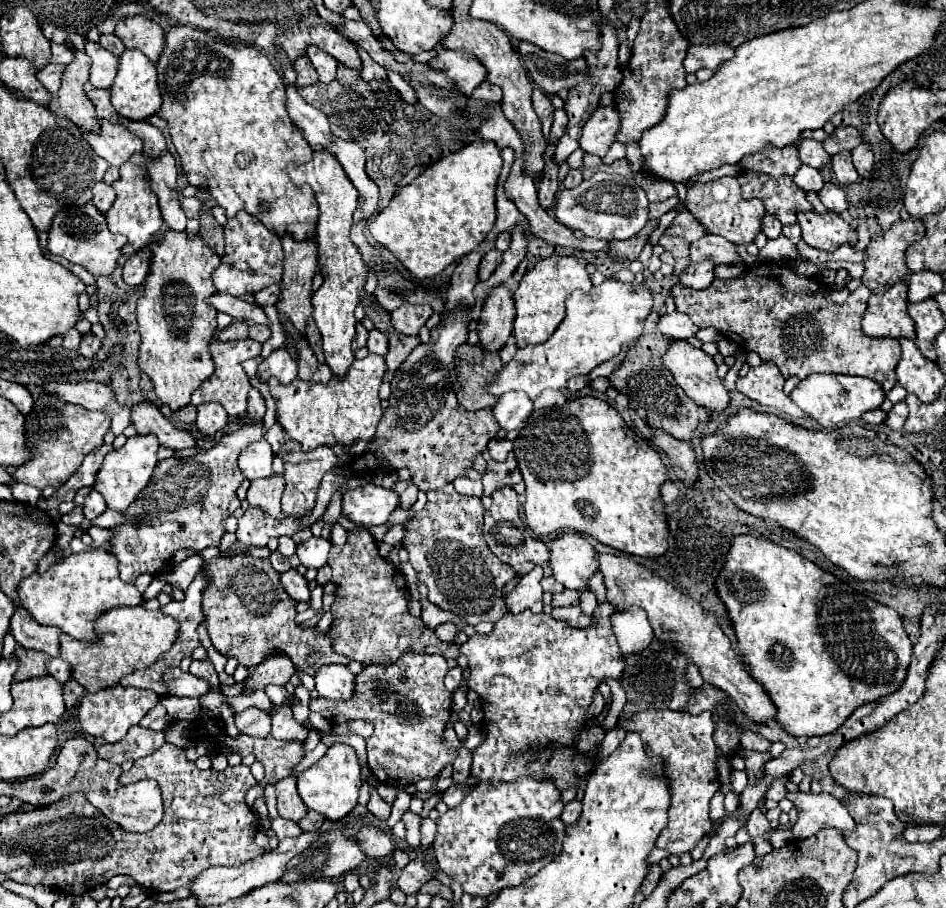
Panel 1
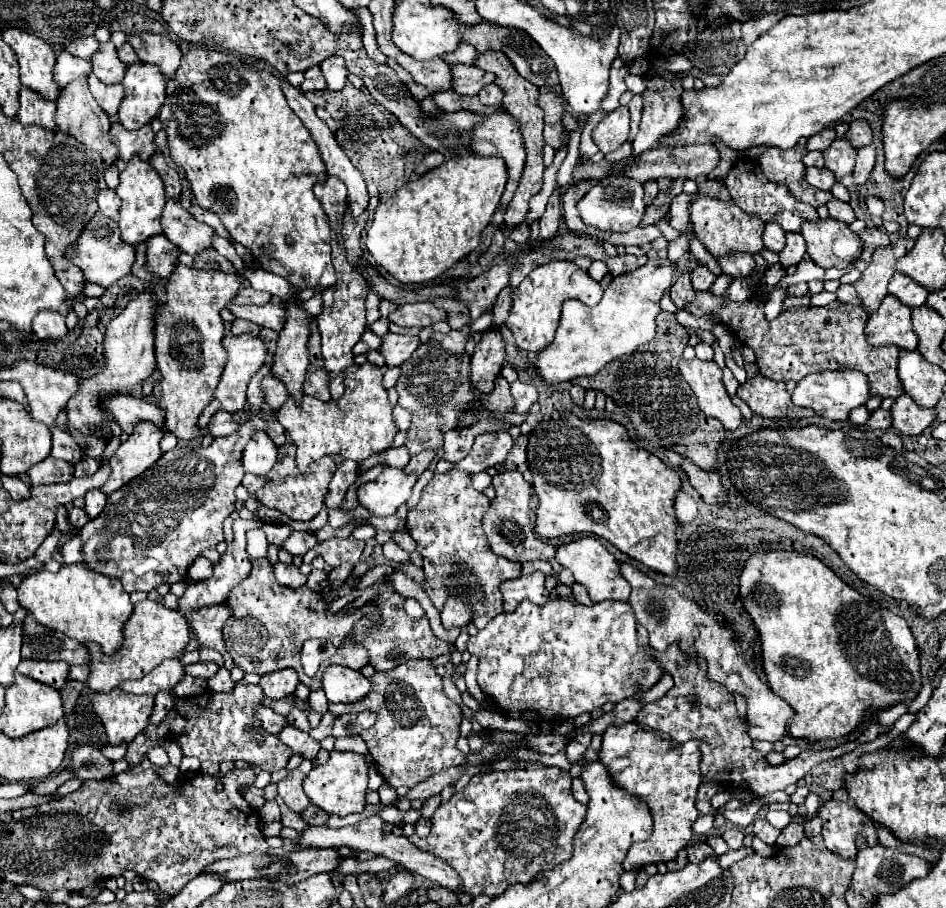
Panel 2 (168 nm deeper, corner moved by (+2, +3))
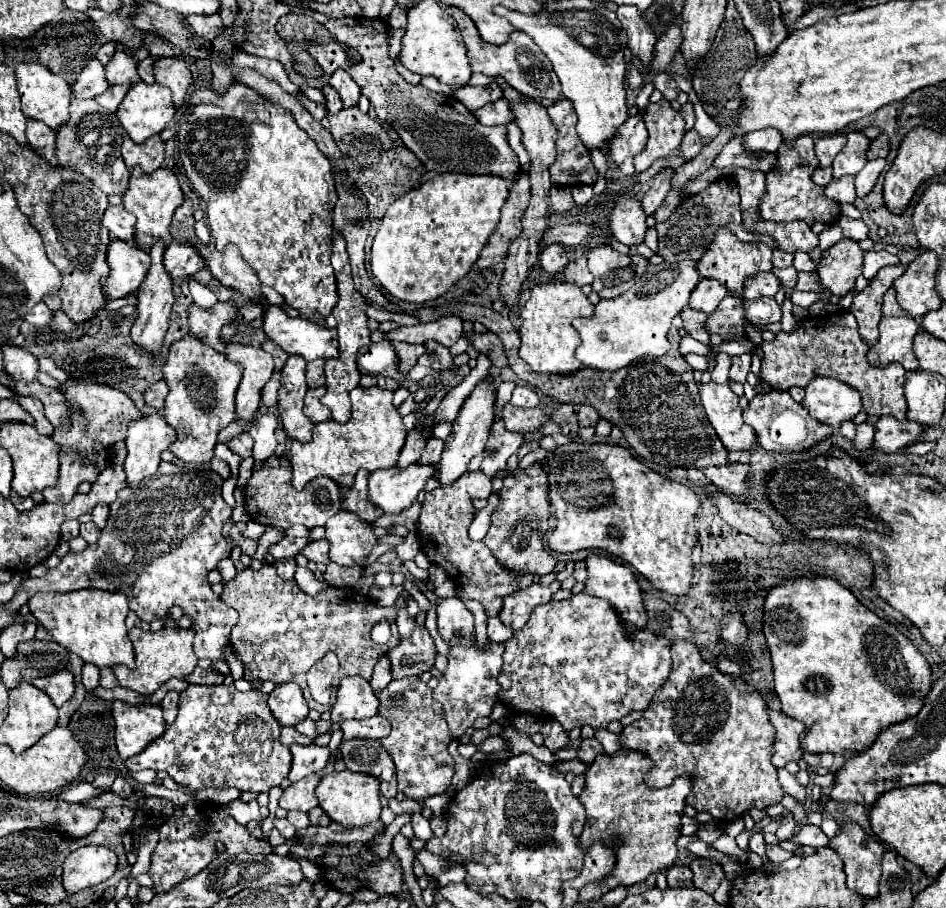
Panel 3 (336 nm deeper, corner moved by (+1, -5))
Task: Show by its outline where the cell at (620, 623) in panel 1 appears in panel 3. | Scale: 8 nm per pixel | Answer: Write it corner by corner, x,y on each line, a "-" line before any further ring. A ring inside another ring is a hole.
679,640
671,644
671,660
673,668
667,678
667,684
659,688
655,700
649,704
643,716
633,724
625,726
619,736
623,748
647,752
655,762
653,772
647,776
649,786
663,788
673,778
681,774
691,774
693,788
687,796
687,802
697,812
709,812
717,822
733,820
749,812
751,808
765,810
767,806
781,802
785,790
781,788
777,770
771,762
771,744
775,730
767,720
767,704
761,694
745,682
733,682
713,664
705,664
693,642

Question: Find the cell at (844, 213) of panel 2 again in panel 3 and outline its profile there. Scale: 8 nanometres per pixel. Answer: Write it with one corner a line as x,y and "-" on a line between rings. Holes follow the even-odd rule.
841,216
837,224
843,228
845,238
851,238
851,240
861,240
861,238
867,238
869,234
869,228
863,224
863,220
851,220
847,216

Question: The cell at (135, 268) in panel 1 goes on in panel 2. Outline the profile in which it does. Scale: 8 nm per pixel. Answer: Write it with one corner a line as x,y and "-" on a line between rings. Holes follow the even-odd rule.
164,234
154,236
146,244
148,244
148,252
146,252
146,258
148,258
146,266
148,266
148,270
158,274
160,278
168,278
172,274
176,262
178,262
180,248
170,244
170,240
166,240

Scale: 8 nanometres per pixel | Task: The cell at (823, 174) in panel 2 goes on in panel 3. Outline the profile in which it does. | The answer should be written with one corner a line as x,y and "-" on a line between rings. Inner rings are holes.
843,176
843,178
837,178
837,180
831,180
823,192
827,198
831,200
837,200
837,202
847,202
847,204
853,204
855,202
855,186
853,186
853,176

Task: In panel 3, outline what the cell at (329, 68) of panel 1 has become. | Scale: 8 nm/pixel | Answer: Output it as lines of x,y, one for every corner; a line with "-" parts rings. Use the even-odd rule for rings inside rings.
341,68
335,70
335,72
331,74
331,78
329,78
329,84
339,92
345,108
357,104
361,90
359,90
359,86
353,82
353,78
351,78
345,70
341,70

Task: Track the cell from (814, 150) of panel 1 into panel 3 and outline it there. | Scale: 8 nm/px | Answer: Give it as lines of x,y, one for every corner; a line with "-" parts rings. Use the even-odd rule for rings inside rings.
827,166
827,168
817,168
817,170
813,170
813,174
811,174
811,180
817,184
817,186
823,186
823,184
829,184
829,180
831,180
831,166

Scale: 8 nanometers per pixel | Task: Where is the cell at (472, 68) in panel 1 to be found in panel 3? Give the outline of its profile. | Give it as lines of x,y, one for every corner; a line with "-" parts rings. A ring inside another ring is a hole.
491,82
487,86
461,86
455,92
455,98
471,112
483,108
485,104
491,104
499,98
503,98
503,92
499,88
499,84

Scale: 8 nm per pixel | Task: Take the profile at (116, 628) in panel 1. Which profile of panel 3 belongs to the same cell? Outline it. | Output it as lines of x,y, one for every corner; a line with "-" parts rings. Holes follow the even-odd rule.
133,628
129,630
129,638
135,648
135,668
113,666
113,674
119,686
129,688
139,694
153,694
159,686
163,686
169,678
185,678
197,666
197,656
193,652
193,632
191,628
161,628
157,632

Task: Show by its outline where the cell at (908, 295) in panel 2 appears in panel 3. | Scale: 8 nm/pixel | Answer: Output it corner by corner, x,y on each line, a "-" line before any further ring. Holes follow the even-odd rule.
891,288
883,298
883,316
907,316
895,298
895,288

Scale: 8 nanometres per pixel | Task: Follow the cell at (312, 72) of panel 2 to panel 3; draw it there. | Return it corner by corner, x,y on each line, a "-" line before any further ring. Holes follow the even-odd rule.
325,84
325,86
321,88
321,92
323,92
323,96
325,96
325,106
327,106
329,112
339,112
339,110
343,108
343,104
341,104
341,100
339,100
339,94
337,94
329,84

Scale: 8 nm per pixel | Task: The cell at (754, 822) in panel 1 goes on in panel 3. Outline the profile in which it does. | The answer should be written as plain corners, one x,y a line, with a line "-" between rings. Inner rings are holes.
769,844
769,846
767,846
767,858
769,858
771,862
783,862
783,860
791,858
791,852
783,850
783,848
777,846
777,844

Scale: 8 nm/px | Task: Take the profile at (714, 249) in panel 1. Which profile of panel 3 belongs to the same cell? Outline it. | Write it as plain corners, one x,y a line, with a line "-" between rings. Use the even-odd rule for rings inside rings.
759,272
751,276
743,284
743,298
761,298
761,296
775,296
779,290
779,280
771,272

